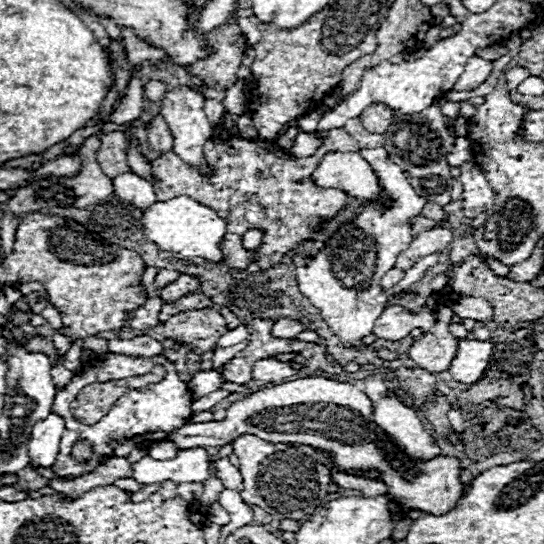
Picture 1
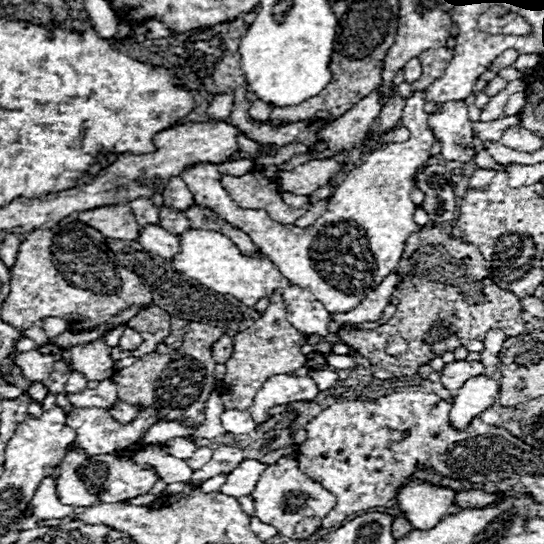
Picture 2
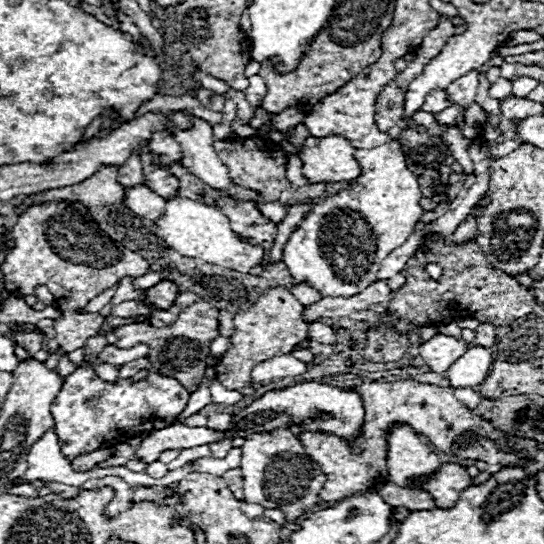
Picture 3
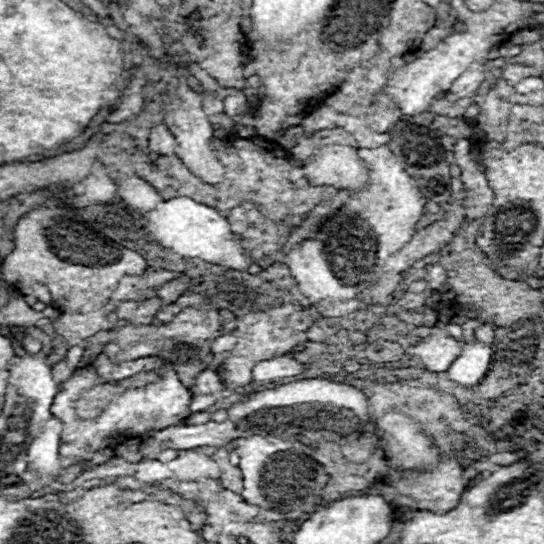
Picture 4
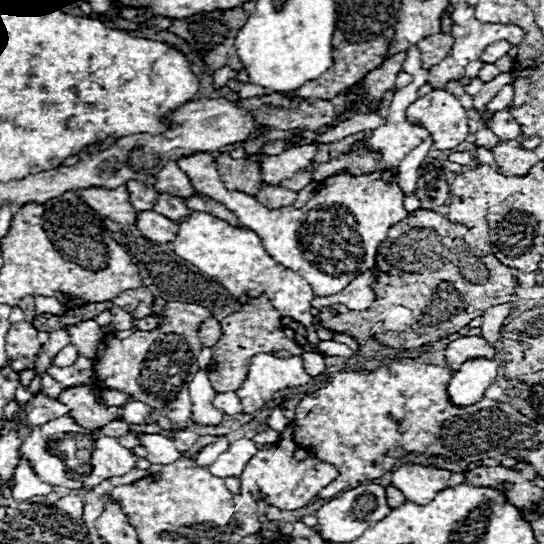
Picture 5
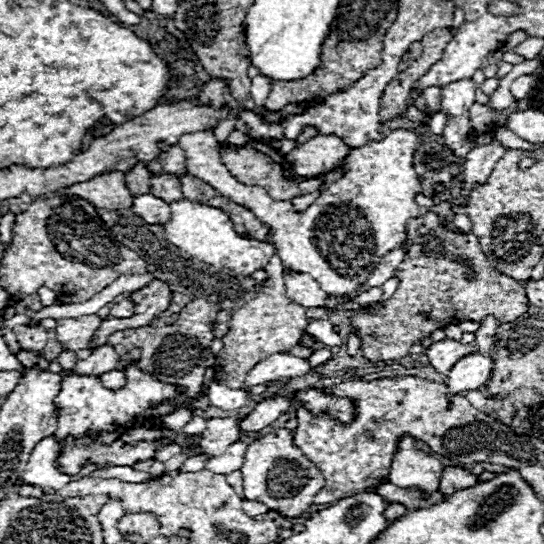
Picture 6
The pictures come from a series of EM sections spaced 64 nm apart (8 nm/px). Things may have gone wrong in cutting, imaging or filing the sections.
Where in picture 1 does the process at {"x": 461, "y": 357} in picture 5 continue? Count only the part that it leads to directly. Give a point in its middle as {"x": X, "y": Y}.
{"x": 434, "y": 354}

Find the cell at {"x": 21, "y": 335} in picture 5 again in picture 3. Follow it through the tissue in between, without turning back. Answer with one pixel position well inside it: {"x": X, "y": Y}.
{"x": 32, "y": 342}

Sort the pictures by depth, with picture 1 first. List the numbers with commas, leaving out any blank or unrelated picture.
1, 4, 3, 6, 2, 5

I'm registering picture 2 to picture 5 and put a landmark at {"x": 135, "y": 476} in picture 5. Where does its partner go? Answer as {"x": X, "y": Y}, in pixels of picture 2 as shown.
{"x": 151, "y": 496}

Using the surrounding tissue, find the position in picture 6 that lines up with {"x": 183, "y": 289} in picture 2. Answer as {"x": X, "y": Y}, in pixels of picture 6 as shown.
{"x": 180, "y": 263}

